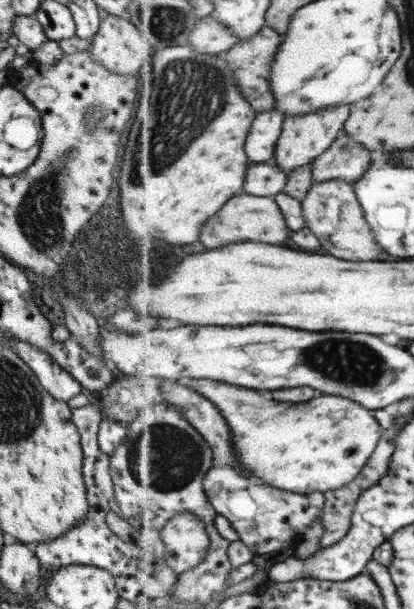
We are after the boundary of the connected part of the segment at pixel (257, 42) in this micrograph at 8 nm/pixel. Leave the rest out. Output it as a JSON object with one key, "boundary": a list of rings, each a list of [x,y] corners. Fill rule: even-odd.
{"boundary":[[[266,25],[257,35],[247,40],[241,40],[224,54],[229,61],[229,67],[235,71],[237,85],[241,85],[241,93],[251,101],[253,109],[257,112],[277,109],[277,97],[272,93],[271,75],[273,75],[273,60],[276,59],[277,49],[281,45],[281,33]]]}

